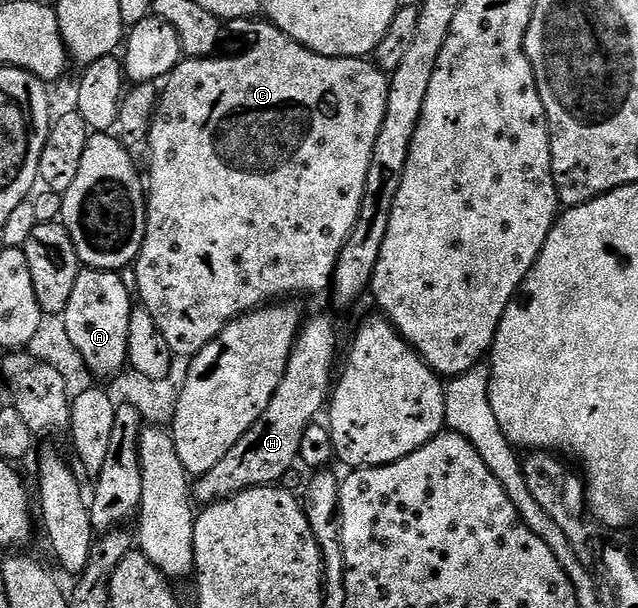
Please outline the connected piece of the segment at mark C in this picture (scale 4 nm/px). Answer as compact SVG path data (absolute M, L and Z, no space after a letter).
M251 18L249 20L235 20L232 28L238 32L250 32L250 40L254 45L247 52L242 52L239 56L215 55L209 59L183 59L170 71L169 76L165 77L164 83L160 88L160 99L157 101L157 108L150 124L150 134L148 147L150 146L150 180L148 176L148 195L146 198L146 233L142 249L138 259L132 265L134 272L133 283L136 285L136 296L140 299L141 307L148 310L152 322L164 334L164 342L168 342L170 351L175 357L193 358L208 342L212 342L223 332L223 330L233 322L238 316L243 316L245 312L252 312L255 308L269 305L271 302L281 301L283 298L294 298L297 292L322 292L331 287L334 278L334 267L340 258L340 250L344 250L344 242L348 234L352 234L352 226L356 226L356 218L360 214L360 202L364 202L364 182L368 182L368 165L372 162L372 146L376 146L376 134L380 134L380 126L384 122L384 110L388 106L388 90L390 89L390 78L387 73L380 71L377 65L369 59L353 56L352 58L336 58L335 56L321 56L315 52L310 52L304 46L300 46L292 38L288 38L279 30L276 25L267 22L262 18Z

